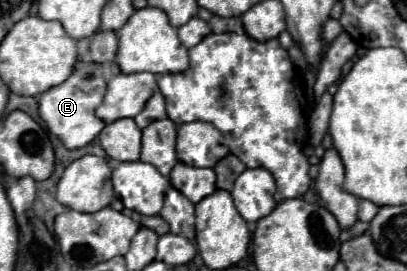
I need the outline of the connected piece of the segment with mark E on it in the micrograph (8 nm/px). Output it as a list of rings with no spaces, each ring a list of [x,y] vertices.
[[[77,61],[73,73],[61,85],[55,85],[39,95],[39,117],[45,121],[49,131],[61,139],[67,149],[85,147],[105,127],[105,123],[95,115],[95,109],[99,107],[99,101],[103,101],[103,93],[107,89],[103,71],[105,65]]]

